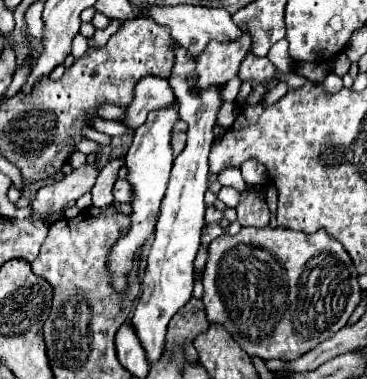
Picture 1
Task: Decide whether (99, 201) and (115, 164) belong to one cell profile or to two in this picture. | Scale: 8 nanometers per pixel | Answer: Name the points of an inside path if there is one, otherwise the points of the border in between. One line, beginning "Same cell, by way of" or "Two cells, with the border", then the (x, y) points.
Same cell, by way of (104, 183)

